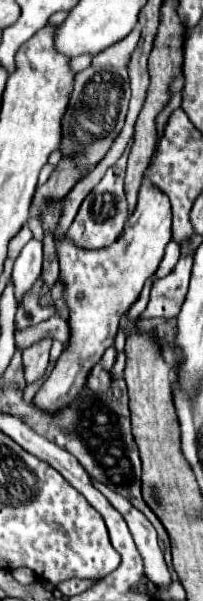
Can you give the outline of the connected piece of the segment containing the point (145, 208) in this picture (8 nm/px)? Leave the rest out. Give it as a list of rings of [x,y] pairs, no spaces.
[[[141,185],[139,201],[135,211],[129,215],[121,241],[125,245],[123,251],[119,251],[119,241],[115,245],[109,245],[107,249],[79,249],[71,245],[71,241],[63,237],[57,237],[57,225],[61,217],[61,199],[49,201],[41,211],[41,227],[43,231],[49,231],[55,237],[57,257],[61,265],[61,281],[65,285],[65,301],[69,307],[67,323],[71,325],[71,337],[69,345],[63,349],[61,357],[57,359],[53,371],[33,397],[33,405],[37,409],[43,409],[45,413],[59,413],[59,409],[65,409],[79,393],[83,391],[87,377],[91,369],[101,361],[107,347],[113,345],[119,321],[129,311],[129,307],[137,301],[145,281],[157,271],[165,245],[171,239],[171,205],[167,195],[161,193],[155,185]]]

